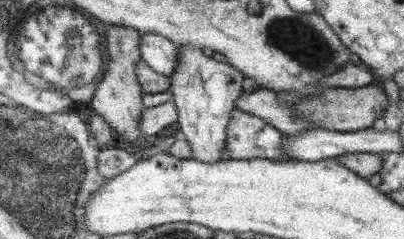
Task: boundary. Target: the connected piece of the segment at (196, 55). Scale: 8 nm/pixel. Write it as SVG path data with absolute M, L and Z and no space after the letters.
M178 45L179 65L175 73L171 76L172 86L170 90L174 93L174 102L179 112L180 130L185 135L192 147L193 158L202 162L222 162L223 152L227 146L227 130L232 120L232 113L237 108L237 102L245 94L242 84L244 84L245 74L230 63L218 62L212 57L204 55L200 47L192 45Z

